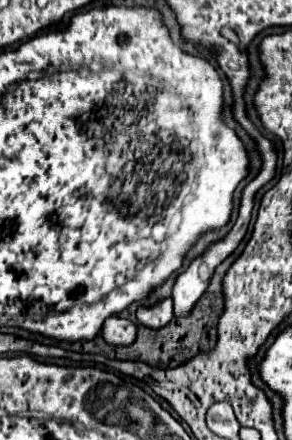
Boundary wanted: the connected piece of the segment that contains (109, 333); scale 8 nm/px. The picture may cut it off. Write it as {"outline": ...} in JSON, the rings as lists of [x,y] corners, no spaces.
{"outline":[[[110,316],[102,324],[102,336],[108,344],[128,346],[136,338],[136,324],[126,320],[126,318],[120,318],[120,316]]]}

